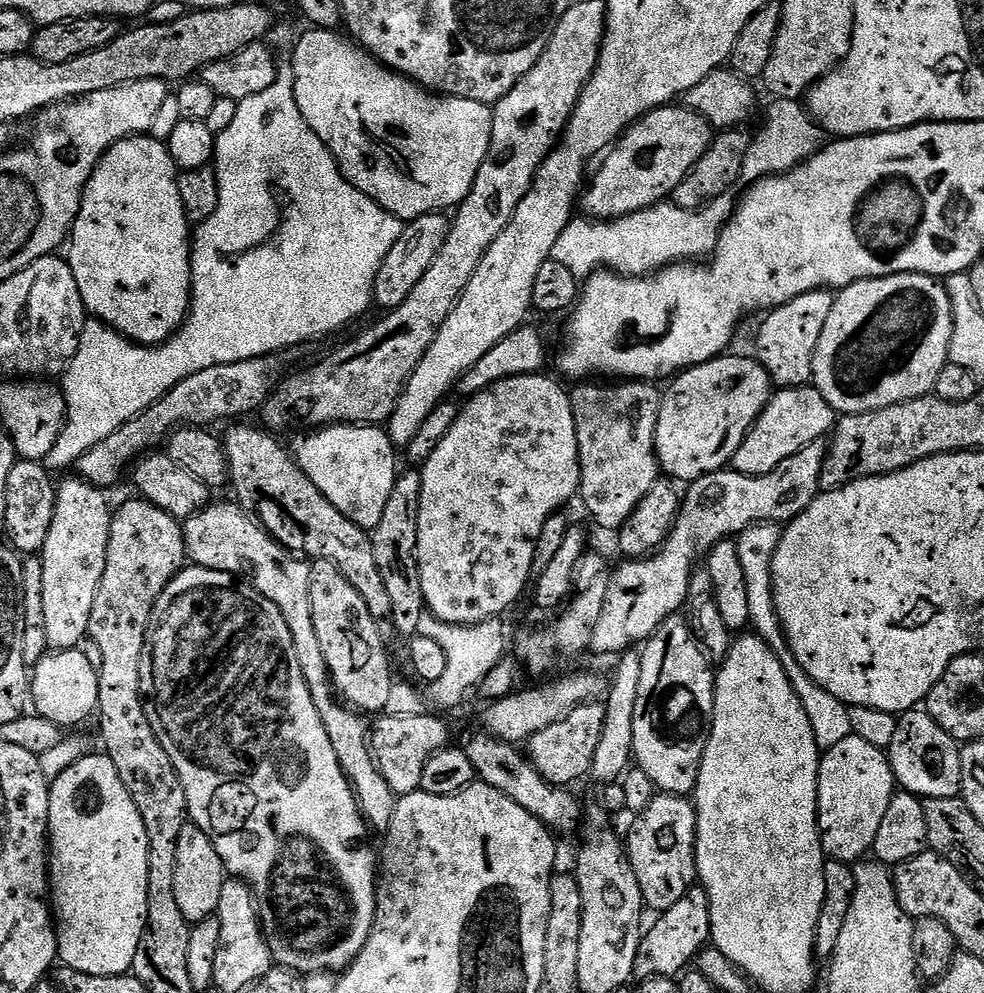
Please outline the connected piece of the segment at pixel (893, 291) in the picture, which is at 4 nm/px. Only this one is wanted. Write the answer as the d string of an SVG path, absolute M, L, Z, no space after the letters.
M907 272L873 280L859 280L848 288L839 289L832 301L830 318L822 326L812 363L811 383L830 402L830 406L845 416L882 410L898 402L929 395L938 382L938 374L950 362L948 351L952 341L954 318L948 289L935 276Z

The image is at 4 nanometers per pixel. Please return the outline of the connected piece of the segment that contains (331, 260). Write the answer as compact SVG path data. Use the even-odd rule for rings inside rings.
M288 62L281 63L276 73L274 86L270 86L270 90L262 90L262 94L254 94L250 98L239 101L238 114L234 114L234 122L230 122L230 126L226 126L226 130L222 130L222 134L216 139L214 167L220 194L218 210L206 222L199 224L191 237L192 307L179 332L175 332L164 344L145 346L135 344L133 340L120 332L115 332L110 325L103 324L101 320L92 318L85 323L82 338L78 342L78 354L74 354L67 372L62 377L62 391L68 407L68 418L54 450L50 450L50 454L46 454L46 458L42 461L49 472L59 474L63 468L71 469L78 458L82 458L82 454L90 450L90 446L98 446L102 438L110 438L110 434L114 434L118 426L145 412L149 406L159 402L167 392L174 390L178 382L198 374L198 370L210 370L210 366L226 366L230 362L242 362L259 356L283 353L283 348L296 348L307 340L316 340L319 336L328 336L331 332L346 327L351 320L358 319L368 307L370 309L373 307L372 287L378 278L378 270L386 254L390 254L394 242L398 242L398 238L404 233L404 224L394 214L390 214L382 206L375 204L369 196L358 191L340 173L340 167L336 165L335 158L322 142L322 138L318 138L318 134L310 130L306 118L302 118L302 110L298 110L298 102L294 98L293 90L292 65Z

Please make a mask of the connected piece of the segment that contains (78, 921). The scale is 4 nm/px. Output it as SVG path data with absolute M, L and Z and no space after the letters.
M106 754L84 756L74 766L62 770L56 780L51 781L48 789L50 794L50 814L48 815L48 835L50 837L50 904L54 909L56 925L56 951L63 967L73 968L82 974L102 974L103 976L122 976L131 969L134 954L138 954L138 946L148 926L148 835L142 822L142 814L138 814L138 806L126 790L114 762Z

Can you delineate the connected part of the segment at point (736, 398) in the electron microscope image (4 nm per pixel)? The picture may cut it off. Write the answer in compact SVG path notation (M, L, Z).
M732 355L715 356L713 360L707 360L704 364L686 368L667 385L668 389L666 387L663 389L656 427L656 458L660 461L665 477L677 482L691 482L697 480L699 476L721 471L734 458L738 446L742 446L746 434L772 399L774 395L772 378L760 365L759 359L751 355L750 357Z

